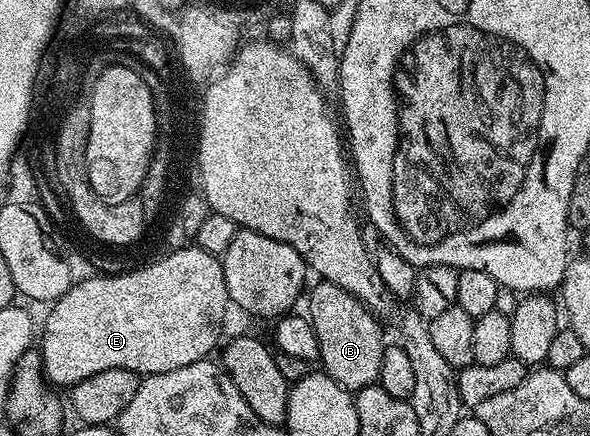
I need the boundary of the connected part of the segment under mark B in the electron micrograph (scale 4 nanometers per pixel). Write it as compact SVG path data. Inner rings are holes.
M317 281L317 286L307 291L307 317L312 319L312 327L318 336L318 359L323 373L332 377L338 385L349 392L355 392L373 385L379 379L382 356L386 339L381 319L368 309L346 288L338 288L333 282Z

